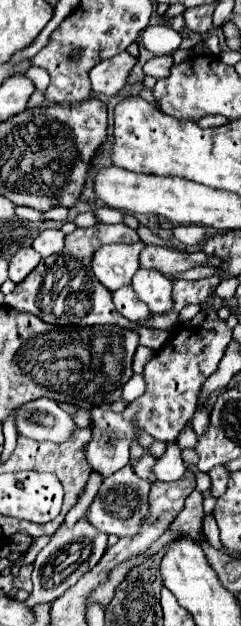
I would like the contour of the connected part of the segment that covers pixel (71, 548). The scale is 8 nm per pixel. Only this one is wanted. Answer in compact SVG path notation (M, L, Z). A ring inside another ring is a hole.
M80 518L72 528L66 526L58 528L52 534L50 542L38 552L38 558L34 562L34 572L32 572L34 590L24 602L32 606L38 602L52 602L60 598L72 584L78 582L80 576L84 576L100 562L106 548L108 548L108 536L104 532L98 532L88 518Z

